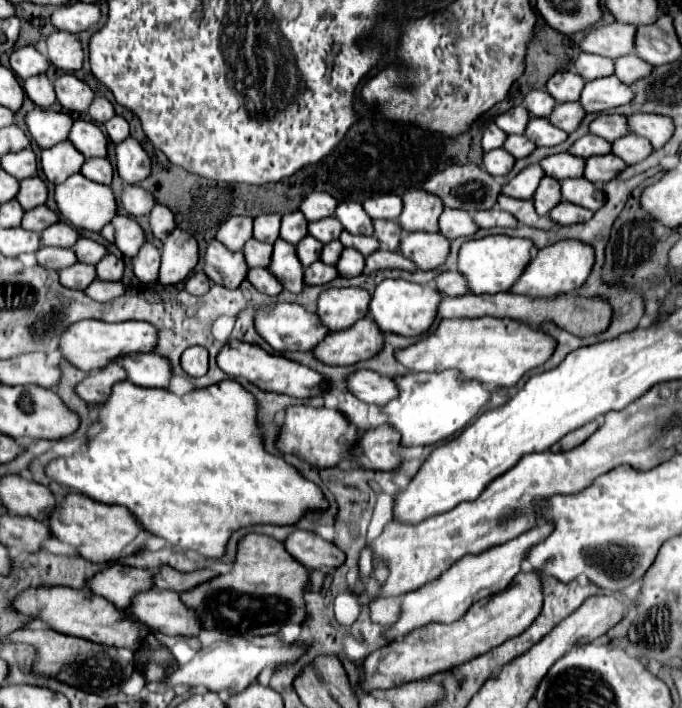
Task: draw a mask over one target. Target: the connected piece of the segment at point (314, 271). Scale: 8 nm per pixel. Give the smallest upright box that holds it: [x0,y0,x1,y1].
[305,262,339,286]

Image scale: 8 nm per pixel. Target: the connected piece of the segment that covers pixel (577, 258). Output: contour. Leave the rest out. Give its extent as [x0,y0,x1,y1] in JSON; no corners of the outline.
[511,240,595,298]

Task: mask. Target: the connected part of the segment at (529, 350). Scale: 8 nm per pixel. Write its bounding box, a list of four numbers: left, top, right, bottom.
[397,318,555,388]

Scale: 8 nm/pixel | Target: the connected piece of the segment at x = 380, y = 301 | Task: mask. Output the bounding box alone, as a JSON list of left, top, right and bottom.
[369,280,443,336]

